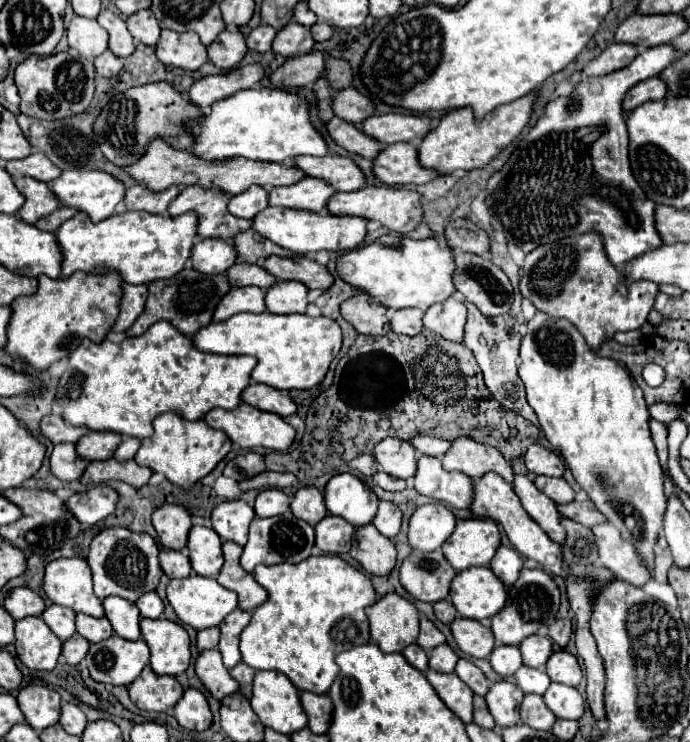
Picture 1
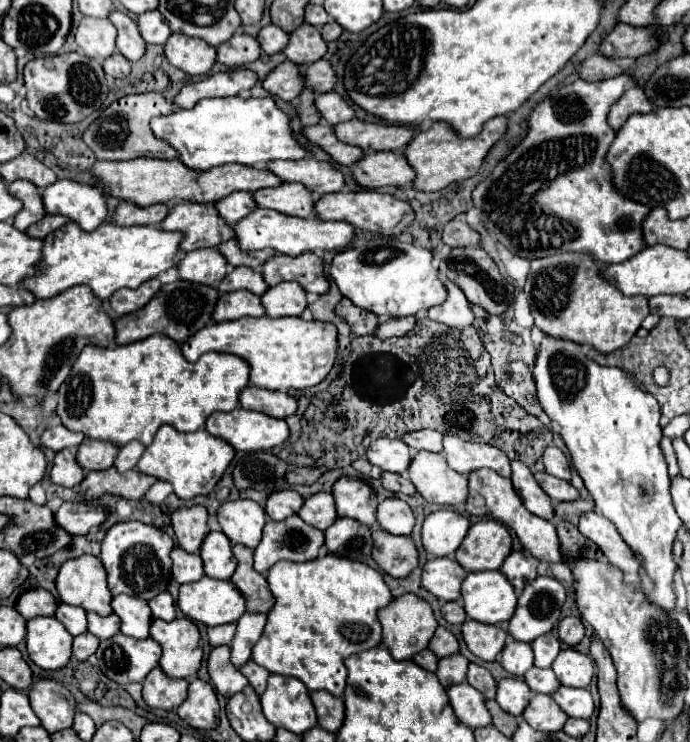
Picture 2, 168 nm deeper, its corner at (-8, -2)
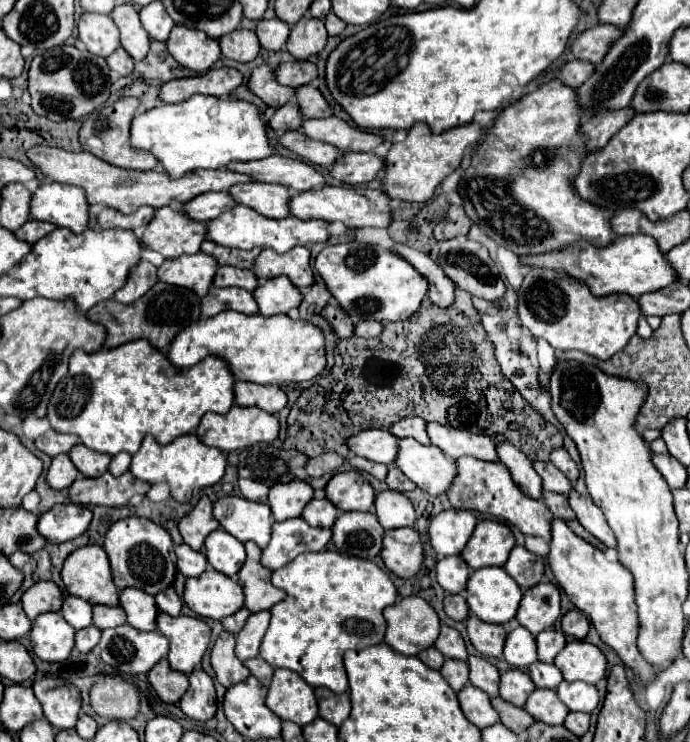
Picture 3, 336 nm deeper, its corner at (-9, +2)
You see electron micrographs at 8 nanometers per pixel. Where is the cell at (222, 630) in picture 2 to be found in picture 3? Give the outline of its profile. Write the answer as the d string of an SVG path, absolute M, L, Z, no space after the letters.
M241 608L239 612L235 612L235 614L231 614L231 616L227 616L227 618L221 620L221 622L223 622L223 628L229 630L229 632L233 632L233 634L237 634L237 632L245 626L249 614L251 614L251 612L249 612L247 608Z

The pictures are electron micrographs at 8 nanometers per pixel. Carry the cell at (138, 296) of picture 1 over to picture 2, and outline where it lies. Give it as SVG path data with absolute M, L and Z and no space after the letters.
M152 278L150 282L144 282L142 286L138 288L122 288L122 290L116 290L112 296L110 296L110 306L114 310L116 316L126 316L130 312L136 312L140 310L142 306L146 306L150 302L150 298L160 290L160 280L158 278Z

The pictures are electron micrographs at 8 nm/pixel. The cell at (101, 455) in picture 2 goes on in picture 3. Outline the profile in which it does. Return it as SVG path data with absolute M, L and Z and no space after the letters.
M83 444L73 446L69 452L69 458L75 464L75 468L81 472L81 476L85 476L85 478L101 476L109 468L109 462L111 462L109 454L99 454L99 452L87 450Z

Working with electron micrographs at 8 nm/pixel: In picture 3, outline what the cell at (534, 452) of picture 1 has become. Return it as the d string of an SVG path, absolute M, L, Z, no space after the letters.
M559 448L559 450L555 450L553 454L551 454L551 458L549 458L569 480L571 480L571 484L575 484L577 482L577 478L579 478L579 470L577 470L577 464L571 460L571 456L567 454L567 450L565 448Z

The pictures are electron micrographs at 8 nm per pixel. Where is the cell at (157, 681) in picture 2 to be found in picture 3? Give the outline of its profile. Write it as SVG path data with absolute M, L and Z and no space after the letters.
M163 658L149 674L149 684L155 688L157 696L163 700L163 702L171 702L171 704L177 704L183 694L187 692L187 676L181 674L181 672L175 672L169 668L169 662L167 658Z

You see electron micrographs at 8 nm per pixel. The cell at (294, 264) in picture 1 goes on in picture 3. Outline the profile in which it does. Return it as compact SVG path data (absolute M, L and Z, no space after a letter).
M295 246L285 254L275 254L275 250L263 250L253 264L253 272L259 280L267 280L283 274L297 288L307 288L313 284L309 258L311 254L305 246Z

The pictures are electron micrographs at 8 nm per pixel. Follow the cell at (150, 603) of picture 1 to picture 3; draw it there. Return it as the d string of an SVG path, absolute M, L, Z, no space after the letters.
M169 586L163 592L159 592L155 596L155 600L157 600L157 608L161 612L167 612L171 616L179 616L181 614L181 600L179 600L179 596L177 596L177 592L175 592L173 586Z

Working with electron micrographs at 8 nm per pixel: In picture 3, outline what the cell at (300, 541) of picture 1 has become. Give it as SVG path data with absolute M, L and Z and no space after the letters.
M291 518L273 524L273 536L269 546L263 550L261 562L269 570L287 566L295 556L303 552L321 552L331 540L331 530L313 528L303 518Z

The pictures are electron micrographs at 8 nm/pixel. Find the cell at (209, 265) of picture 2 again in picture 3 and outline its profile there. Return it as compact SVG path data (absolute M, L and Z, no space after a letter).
M203 252L191 256L179 256L175 260L165 260L157 268L157 276L165 284L183 286L193 290L199 298L203 298L215 276L215 260Z

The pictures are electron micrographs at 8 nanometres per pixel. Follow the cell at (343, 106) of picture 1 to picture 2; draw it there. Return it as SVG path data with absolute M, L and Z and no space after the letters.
M338 92L320 94L320 96L316 98L316 106L318 106L322 118L324 118L328 124L332 124L332 126L356 118L356 112L354 112L352 104L350 104L348 100L344 100Z

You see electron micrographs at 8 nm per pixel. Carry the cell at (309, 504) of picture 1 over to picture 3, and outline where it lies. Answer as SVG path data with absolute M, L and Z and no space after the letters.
M313 498L311 504L307 504L303 510L303 518L311 526L319 526L319 528L331 528L337 516L339 516L339 510L325 498Z

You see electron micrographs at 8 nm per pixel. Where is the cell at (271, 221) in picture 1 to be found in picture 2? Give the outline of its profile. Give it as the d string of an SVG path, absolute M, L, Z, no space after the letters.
M258 208L254 214L248 214L234 226L238 230L236 238L242 246L242 250L262 250L262 248L274 248L276 252L282 252L286 256L300 256L302 252L314 252L314 250L342 250L350 246L350 242L356 236L356 228L346 222L326 222L318 216L310 218L296 218L286 216L276 210Z

